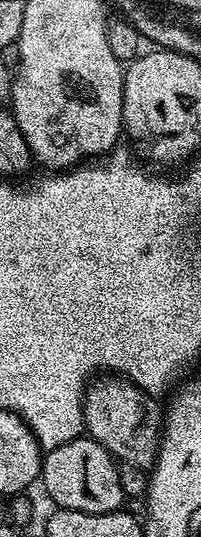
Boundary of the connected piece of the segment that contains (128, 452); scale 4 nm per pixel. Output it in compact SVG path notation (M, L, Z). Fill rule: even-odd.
M103 374L86 385L83 397L83 427L116 461L132 468L150 469L159 452L164 417L152 397L118 374Z

